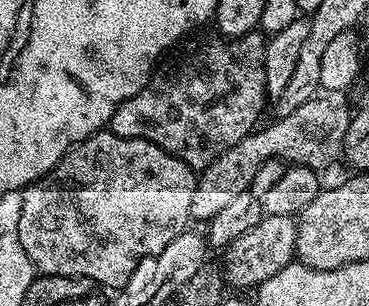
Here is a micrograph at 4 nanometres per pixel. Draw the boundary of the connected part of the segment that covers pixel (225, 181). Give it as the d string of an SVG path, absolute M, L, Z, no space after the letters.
M315 97L274 127L253 130L236 145L224 149L216 161L208 161L208 165L197 168L192 193L188 195L187 216L194 221L217 217L228 201L250 187L258 167L272 158L279 158L286 163L305 163L321 171L328 165L333 166L342 149L349 120L350 114L341 104Z

